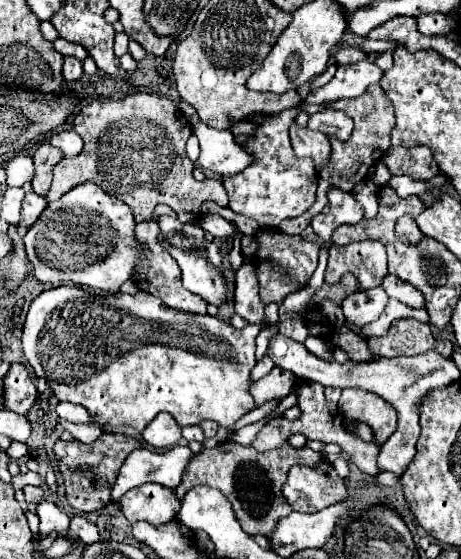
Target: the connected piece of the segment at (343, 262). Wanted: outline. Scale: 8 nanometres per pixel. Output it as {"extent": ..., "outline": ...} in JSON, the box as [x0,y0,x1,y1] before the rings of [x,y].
{"extent":[325,240,387,290],"outline":[[[373,240],[353,242],[347,246],[331,246],[329,264],[325,270],[327,284],[341,284],[341,278],[347,272],[359,280],[361,290],[365,286],[379,286],[383,276],[387,276],[385,246]]]}

